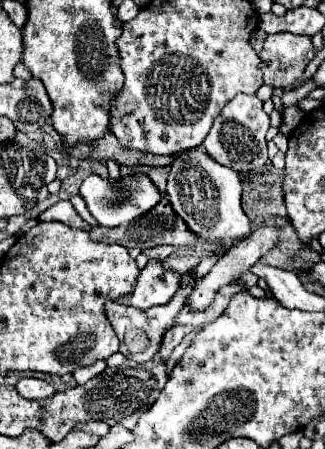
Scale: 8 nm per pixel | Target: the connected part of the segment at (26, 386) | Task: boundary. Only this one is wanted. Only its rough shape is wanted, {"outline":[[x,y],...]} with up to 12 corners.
{"outline":[[24,377],[16,389],[26,399],[46,399],[56,395],[52,383]]}

